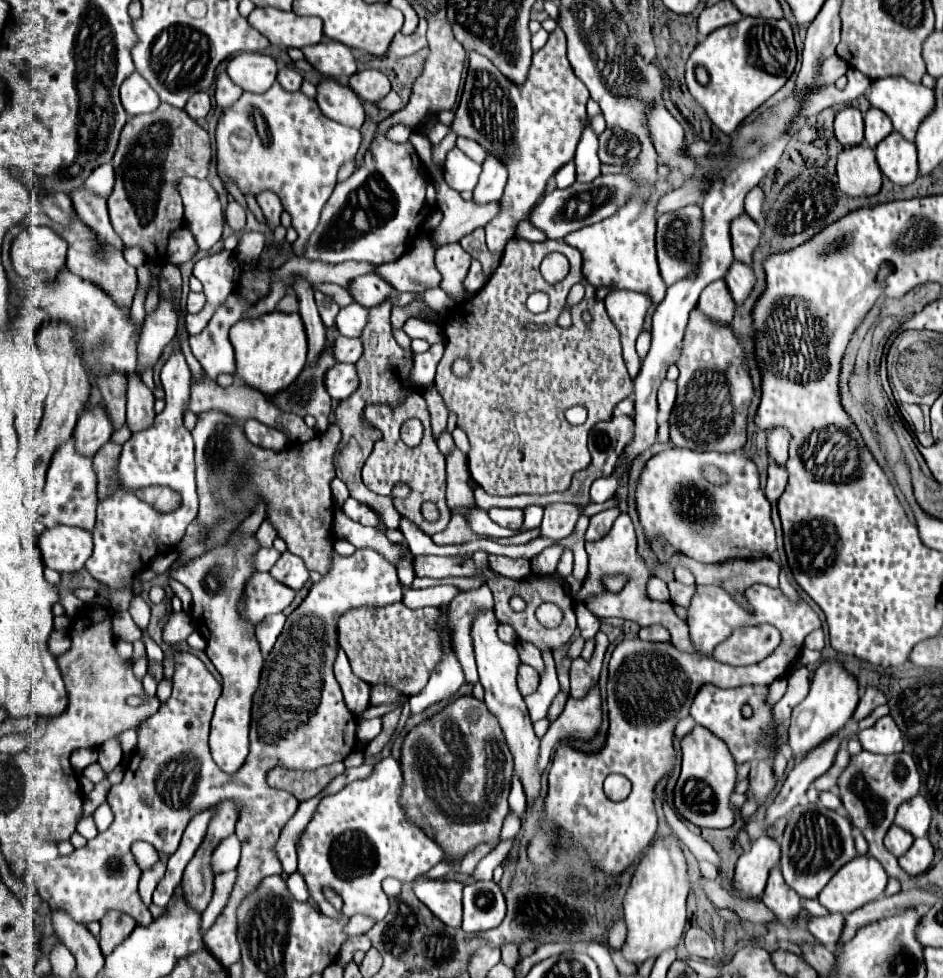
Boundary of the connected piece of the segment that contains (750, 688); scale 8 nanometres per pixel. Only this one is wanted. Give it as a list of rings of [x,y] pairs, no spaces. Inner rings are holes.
[[[708,683],[698,689],[698,693],[692,701],[692,707],[690,707],[690,715],[694,717],[694,721],[698,725],[706,727],[708,731],[712,731],[718,739],[722,739],[726,743],[732,757],[736,757],[736,765],[772,759],[778,749],[778,745],[776,745],[778,729],[772,719],[772,707],[766,703],[766,699],[768,699],[766,685],[742,685],[736,689],[720,689],[720,687],[714,687]],[[744,705],[752,707],[750,717],[742,715]]]

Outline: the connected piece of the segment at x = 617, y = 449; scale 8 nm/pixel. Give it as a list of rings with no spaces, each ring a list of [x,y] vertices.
[[[614,415],[612,421],[604,421],[592,427],[588,437],[588,449],[592,463],[582,469],[588,473],[588,485],[598,477],[608,477],[614,471],[616,459],[624,447],[634,439],[634,419],[628,415]]]

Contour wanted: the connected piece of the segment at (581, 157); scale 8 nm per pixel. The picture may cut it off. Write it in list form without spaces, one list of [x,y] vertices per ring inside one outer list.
[[[590,125],[584,129],[582,139],[576,149],[576,181],[590,183],[600,175],[600,159],[598,159],[598,137],[590,129]]]

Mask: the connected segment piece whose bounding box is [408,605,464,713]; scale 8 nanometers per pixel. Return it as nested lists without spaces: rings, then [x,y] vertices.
[[[440,605],[440,617],[436,623],[436,631],[440,635],[440,645],[442,645],[442,657],[434,671],[430,673],[430,679],[426,687],[410,697],[410,709],[412,713],[420,713],[426,707],[430,707],[436,701],[450,699],[460,685],[464,685],[464,671],[462,665],[454,653],[454,643],[452,643],[452,629],[450,629],[450,619],[448,619],[448,605]]]

